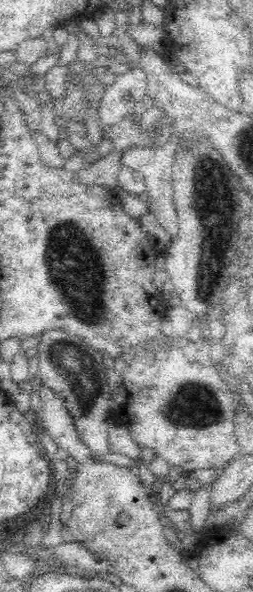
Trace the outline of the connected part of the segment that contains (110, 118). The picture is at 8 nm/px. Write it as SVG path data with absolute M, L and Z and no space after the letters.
M131 67L125 73L116 75L98 104L100 127L121 123L135 106L146 100L146 93L146 73L140 67Z

